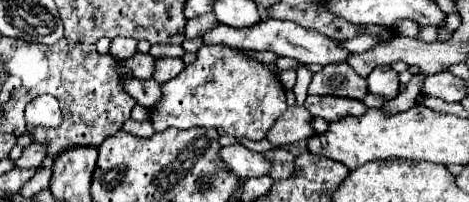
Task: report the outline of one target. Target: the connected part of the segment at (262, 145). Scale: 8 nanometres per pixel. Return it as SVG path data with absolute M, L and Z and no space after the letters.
M239 139L245 147L249 147L249 149L253 149L253 151L271 151L271 149L279 149L277 145L273 145L273 143L269 143L267 139L263 139L263 141L251 141L251 139Z

